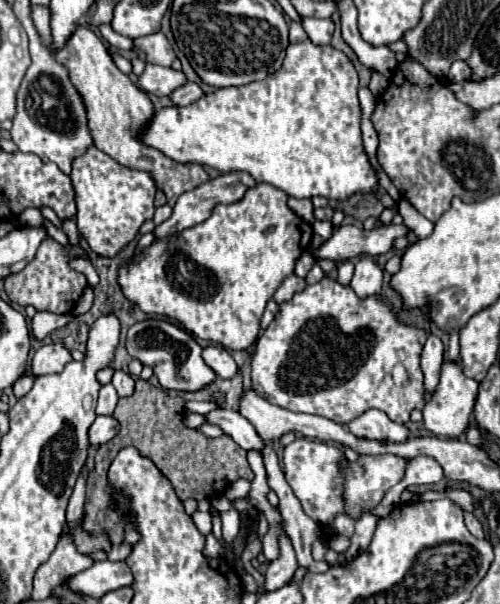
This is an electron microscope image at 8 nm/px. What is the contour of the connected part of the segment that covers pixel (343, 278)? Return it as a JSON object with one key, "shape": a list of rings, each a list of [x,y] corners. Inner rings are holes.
{"shape":[[[352,261],[340,263],[338,265],[338,283],[340,285],[348,285],[350,279],[352,279],[352,273],[354,273],[354,263]]]}

